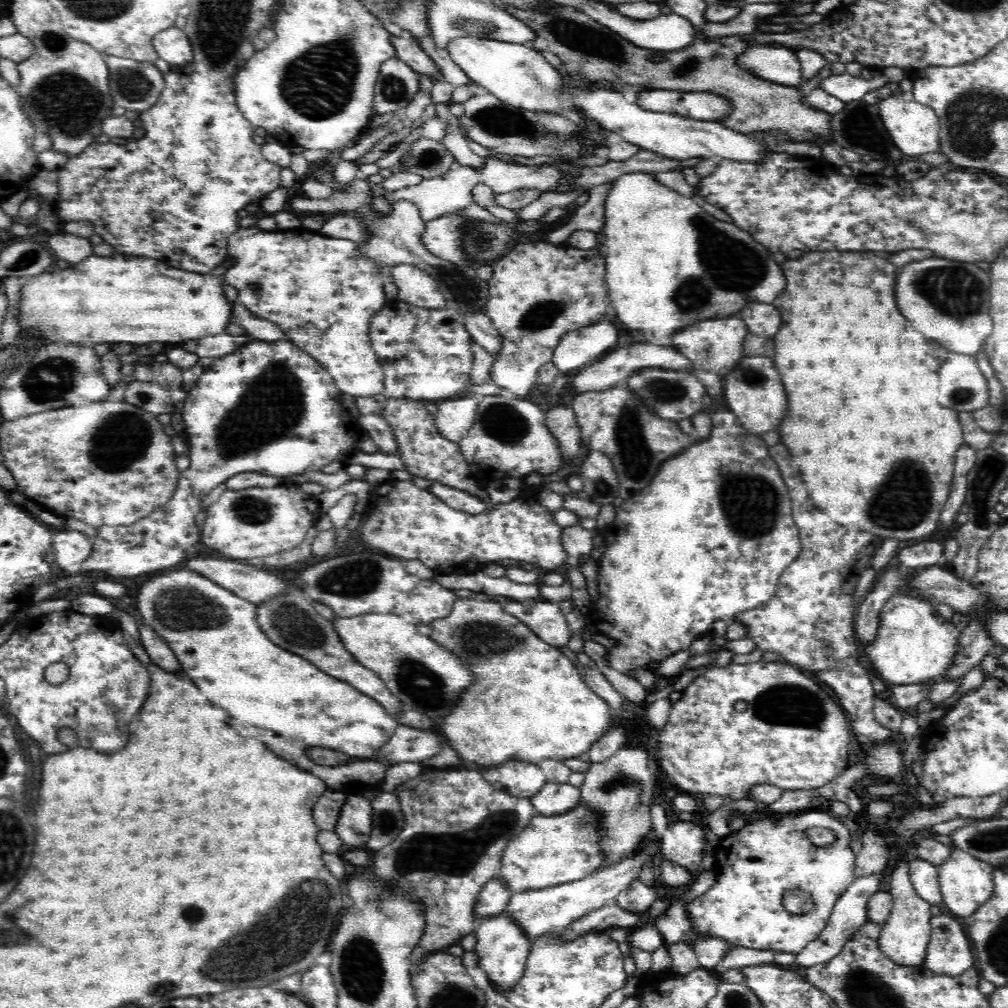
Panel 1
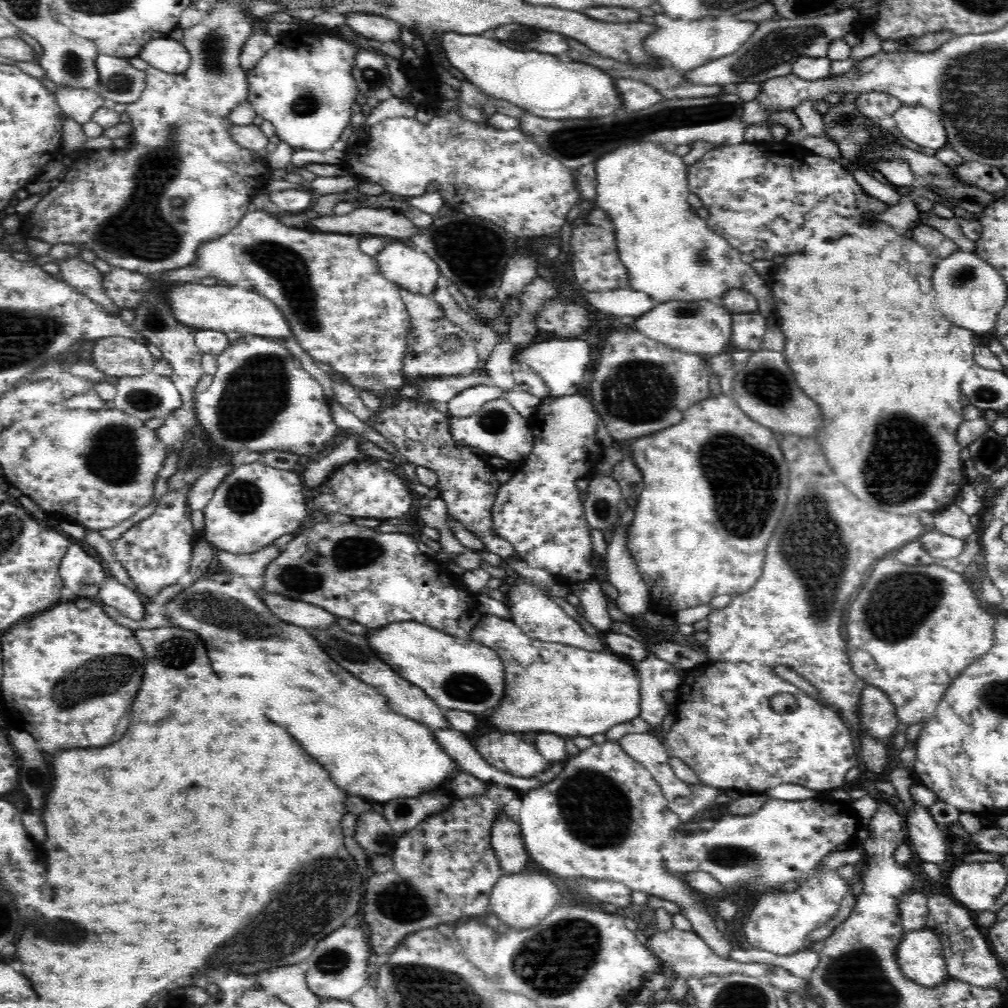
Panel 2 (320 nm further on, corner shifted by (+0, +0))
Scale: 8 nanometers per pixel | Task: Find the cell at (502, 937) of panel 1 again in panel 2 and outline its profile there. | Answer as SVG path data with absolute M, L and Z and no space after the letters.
M526 870L516 874L504 873L496 885L491 890L490 907L494 914L508 926L512 928L532 928L543 918L562 905L564 900L564 888L558 886L556 880L550 878L550 874L536 872L536 870Z

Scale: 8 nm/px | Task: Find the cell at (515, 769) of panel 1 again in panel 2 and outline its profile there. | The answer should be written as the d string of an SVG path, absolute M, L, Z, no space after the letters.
M489 732L478 738L475 746L488 765L517 777L532 777L549 767L532 741L516 734Z

